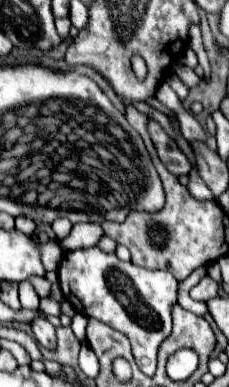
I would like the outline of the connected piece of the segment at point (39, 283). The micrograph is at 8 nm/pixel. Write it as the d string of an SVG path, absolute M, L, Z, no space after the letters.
M31 276L29 282L33 284L33 288L35 288L35 292L37 292L39 296L47 296L49 290L51 290L51 284L47 284L45 276Z

